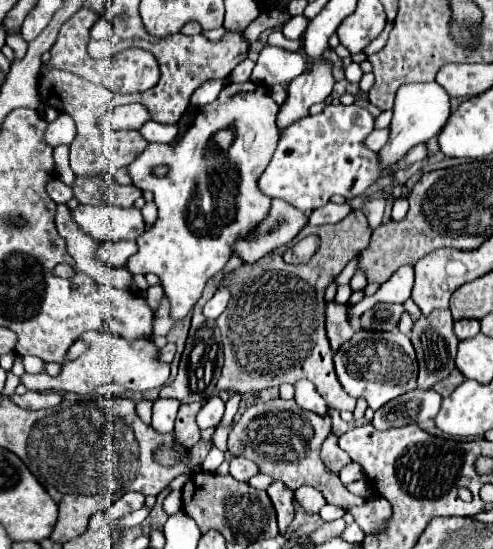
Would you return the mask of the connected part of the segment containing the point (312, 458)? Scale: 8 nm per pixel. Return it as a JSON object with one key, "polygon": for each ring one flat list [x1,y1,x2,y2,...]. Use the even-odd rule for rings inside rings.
{"polygon":[[270,400,264,404,250,406,240,420,234,424,230,438,228,438,228,450,234,456,244,456,252,460,260,472,282,480,290,490,296,490,304,484,316,488,322,492,324,500,328,504,336,504,340,508,350,506,362,506,366,498,354,496,348,492,340,478,334,474,328,474,322,460,320,460,320,446,330,434,330,416,318,416,314,412,298,408,294,400]]}

